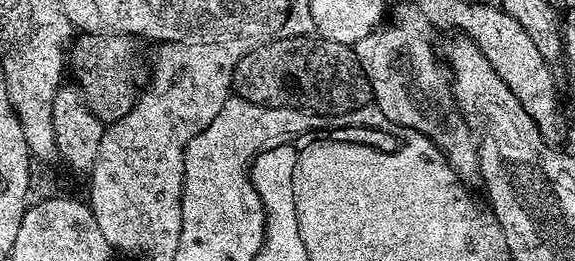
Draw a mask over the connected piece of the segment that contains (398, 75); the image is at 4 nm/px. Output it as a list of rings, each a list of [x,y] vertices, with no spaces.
[[[421,16],[398,17],[394,25],[389,23],[368,34],[353,45],[354,54],[358,57],[364,75],[368,75],[368,83],[374,92],[373,104],[391,122],[391,126],[400,129],[416,129],[423,137],[430,137],[437,143],[438,148],[446,154],[449,162],[463,182],[471,183],[479,180],[478,147],[466,123],[462,121],[462,114],[454,101],[454,86],[452,74],[445,64],[434,54],[434,45],[430,42],[431,26]]]

